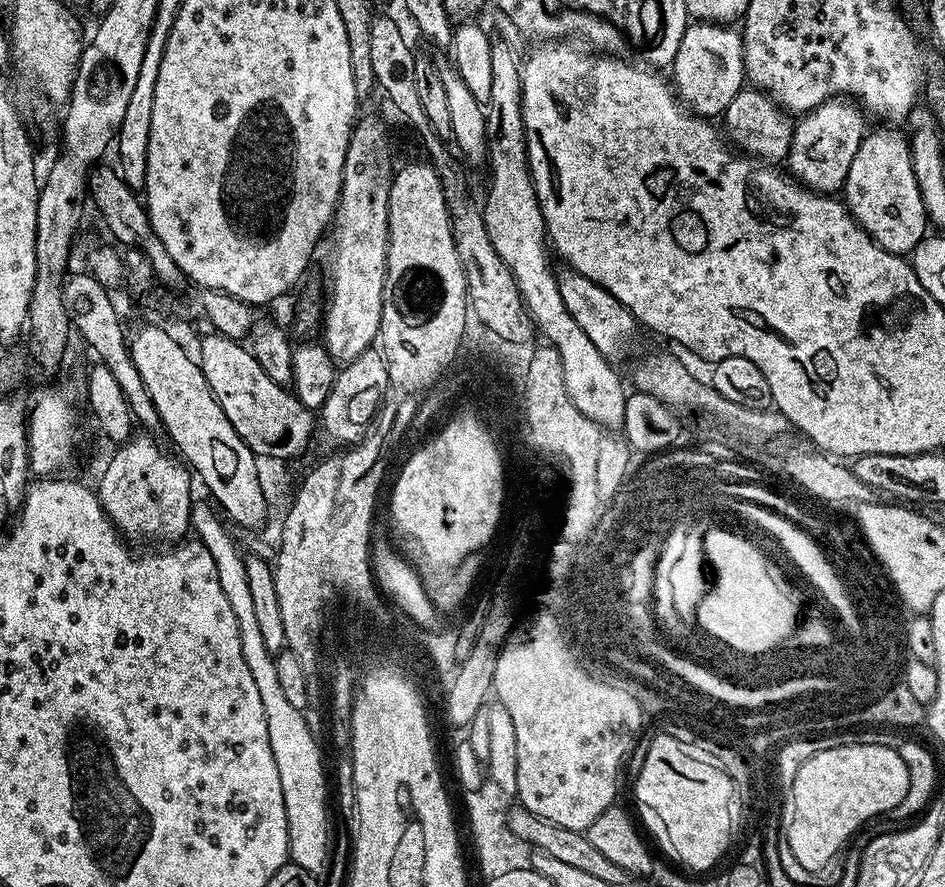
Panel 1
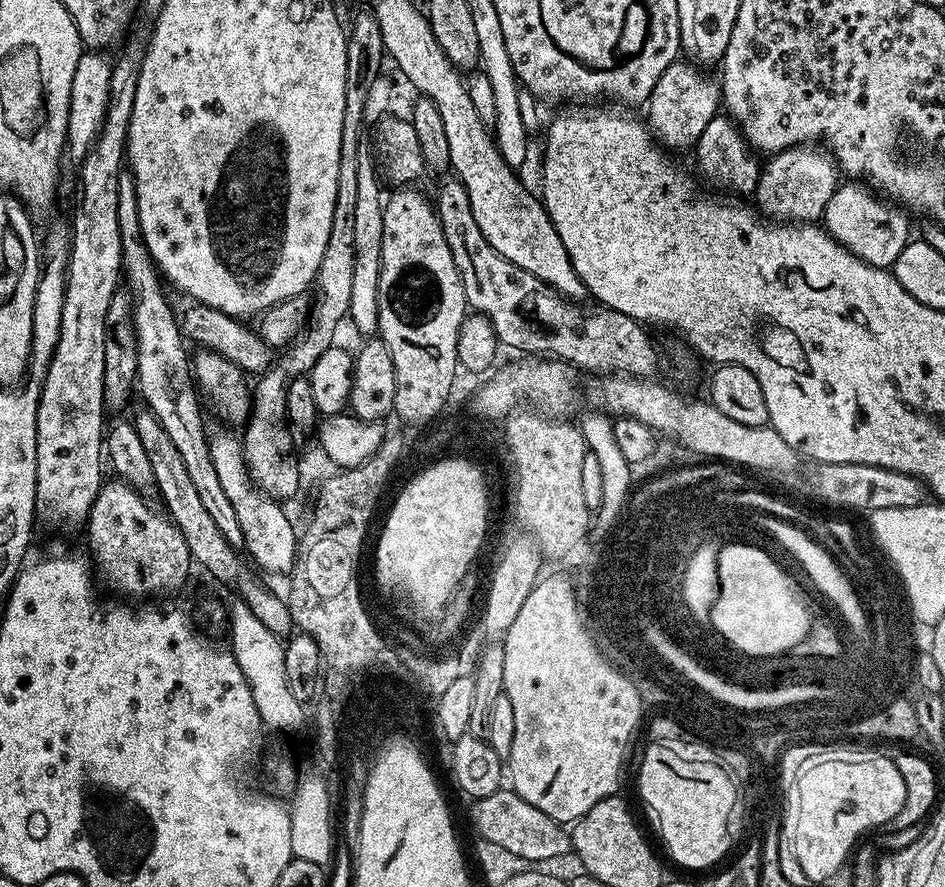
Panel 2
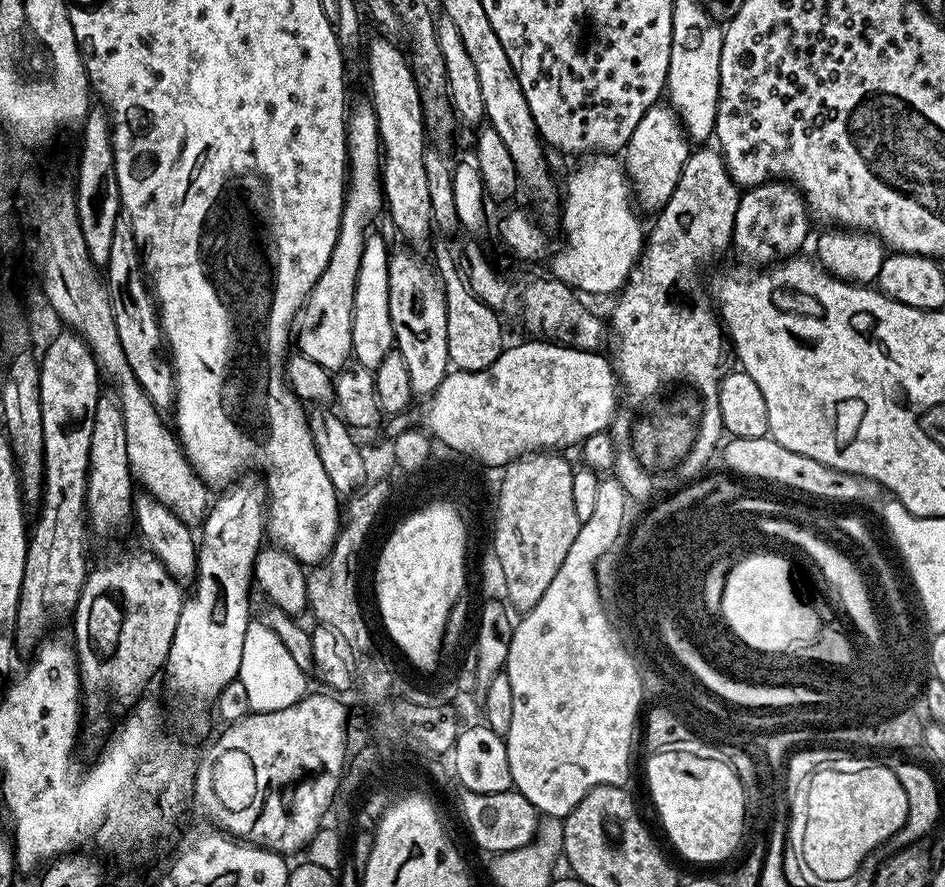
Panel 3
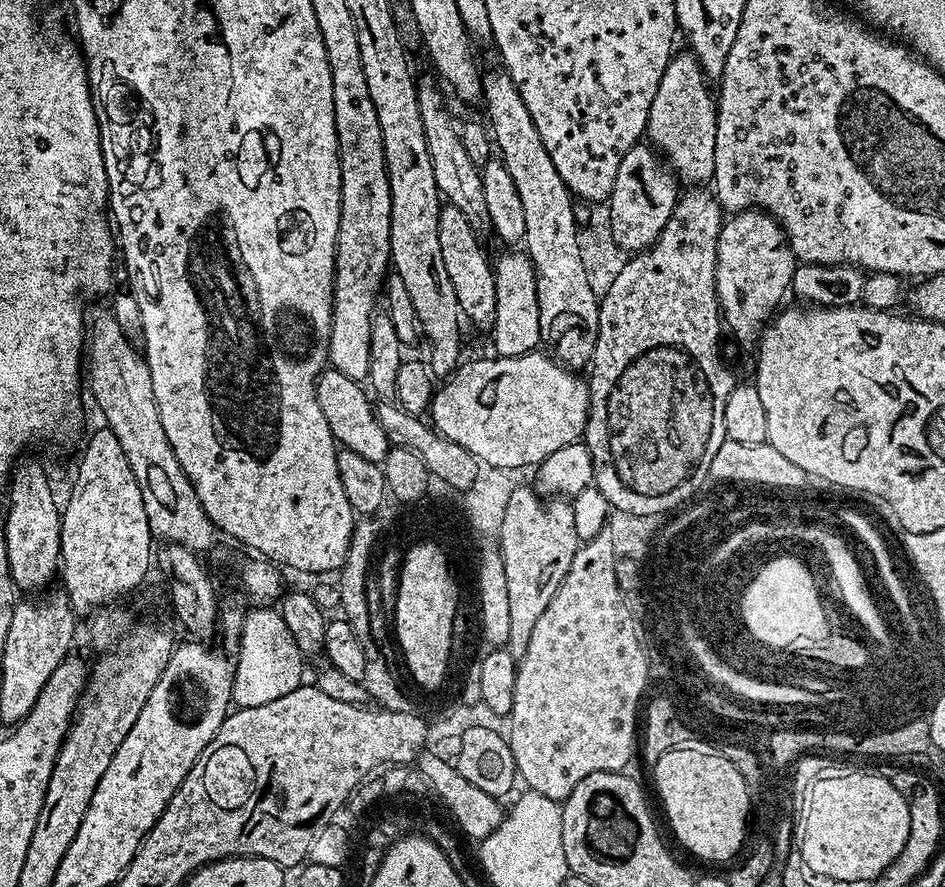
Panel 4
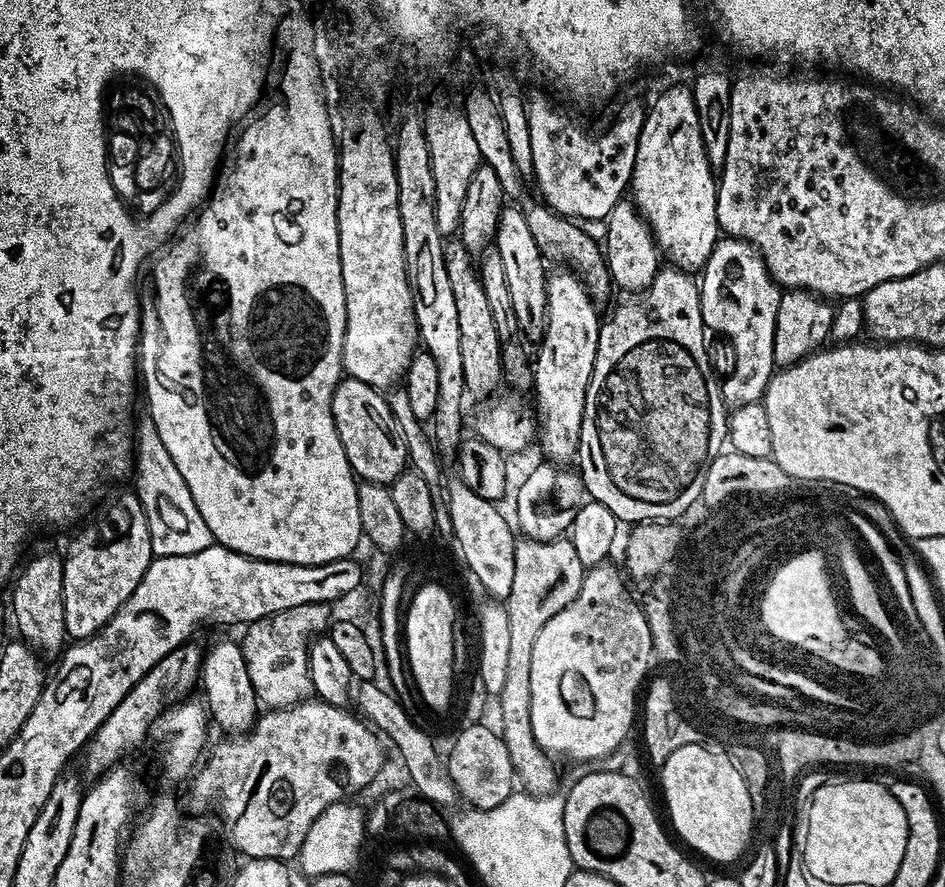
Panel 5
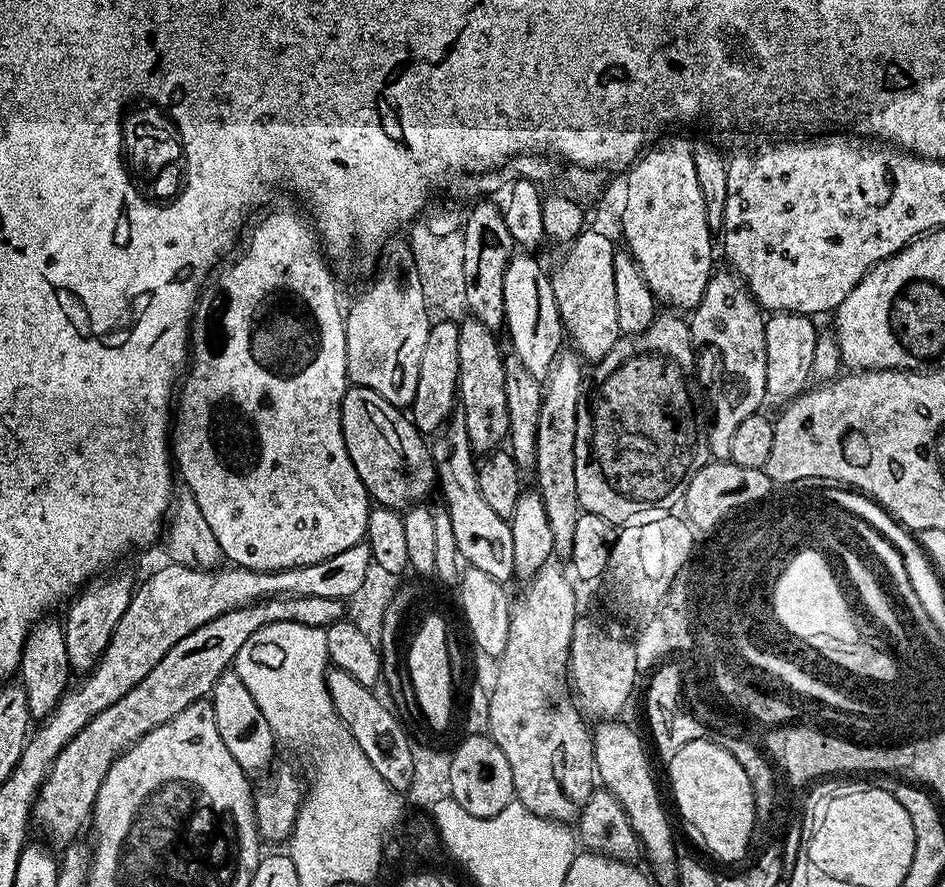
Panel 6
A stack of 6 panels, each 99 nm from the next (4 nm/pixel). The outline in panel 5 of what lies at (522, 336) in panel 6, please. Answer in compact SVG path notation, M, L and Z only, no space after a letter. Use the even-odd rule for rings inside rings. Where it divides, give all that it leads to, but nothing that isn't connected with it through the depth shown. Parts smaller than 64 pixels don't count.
M505 206L500 215L498 230L494 241L498 252L502 254L502 263L506 274L506 284L510 290L514 313L523 339L528 342L539 342L544 337L544 323L548 309L548 278L544 272L546 260L540 255L539 247L534 242L529 223L526 222L526 212L520 206Z

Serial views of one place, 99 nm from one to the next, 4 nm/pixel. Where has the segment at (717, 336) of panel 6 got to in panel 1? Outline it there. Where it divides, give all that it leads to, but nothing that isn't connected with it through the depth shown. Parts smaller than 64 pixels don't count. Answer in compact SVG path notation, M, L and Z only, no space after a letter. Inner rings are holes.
M833 96L814 111L803 113L795 121L786 157L791 179L813 192L839 193L846 182L846 174L850 174L850 162L854 162L854 154L858 154L860 141L866 135L864 120L866 113L859 103L843 96Z

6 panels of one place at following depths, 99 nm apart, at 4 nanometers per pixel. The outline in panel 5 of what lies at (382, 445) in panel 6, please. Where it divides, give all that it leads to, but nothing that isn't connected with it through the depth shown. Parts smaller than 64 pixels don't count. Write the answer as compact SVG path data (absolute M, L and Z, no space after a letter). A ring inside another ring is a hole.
M343 377L335 388L331 410L347 461L357 479L391 485L407 469L408 450L402 433L387 399L377 389L352 377Z

